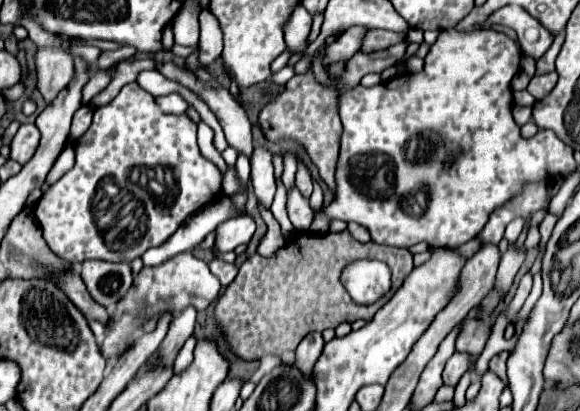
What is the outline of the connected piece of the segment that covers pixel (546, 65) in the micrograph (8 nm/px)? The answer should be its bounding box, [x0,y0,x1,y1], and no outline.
[536,30,564,74]

